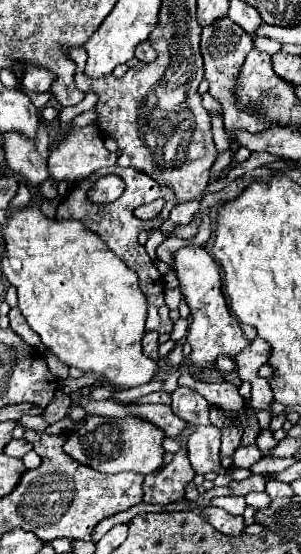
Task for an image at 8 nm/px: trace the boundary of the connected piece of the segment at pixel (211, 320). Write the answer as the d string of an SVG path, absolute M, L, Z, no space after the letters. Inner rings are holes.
M184 246L178 252L174 252L172 270L176 272L176 278L180 282L180 292L192 314L190 332L186 336L186 342L192 346L192 354L188 360L198 370L218 370L216 358L220 354L230 354L230 358L234 358L240 350L244 350L248 346L248 340L244 338L240 324L230 314L228 304L224 300L218 264L206 252L204 246Z

